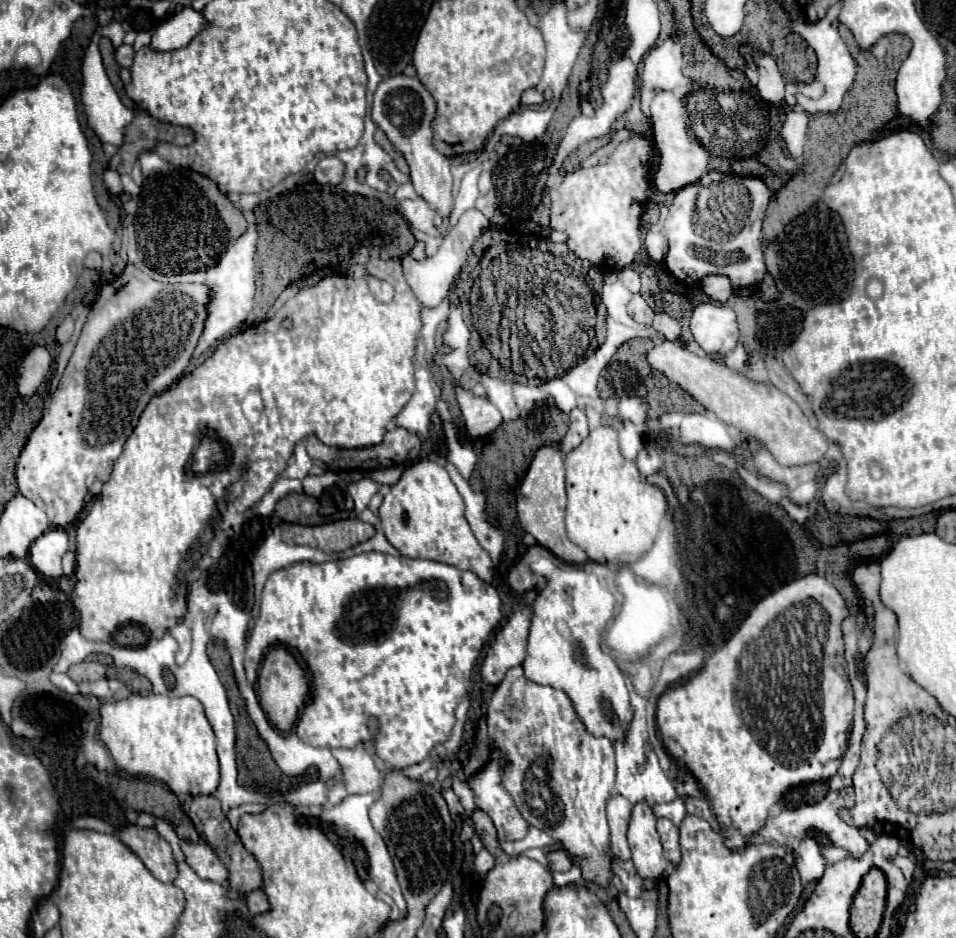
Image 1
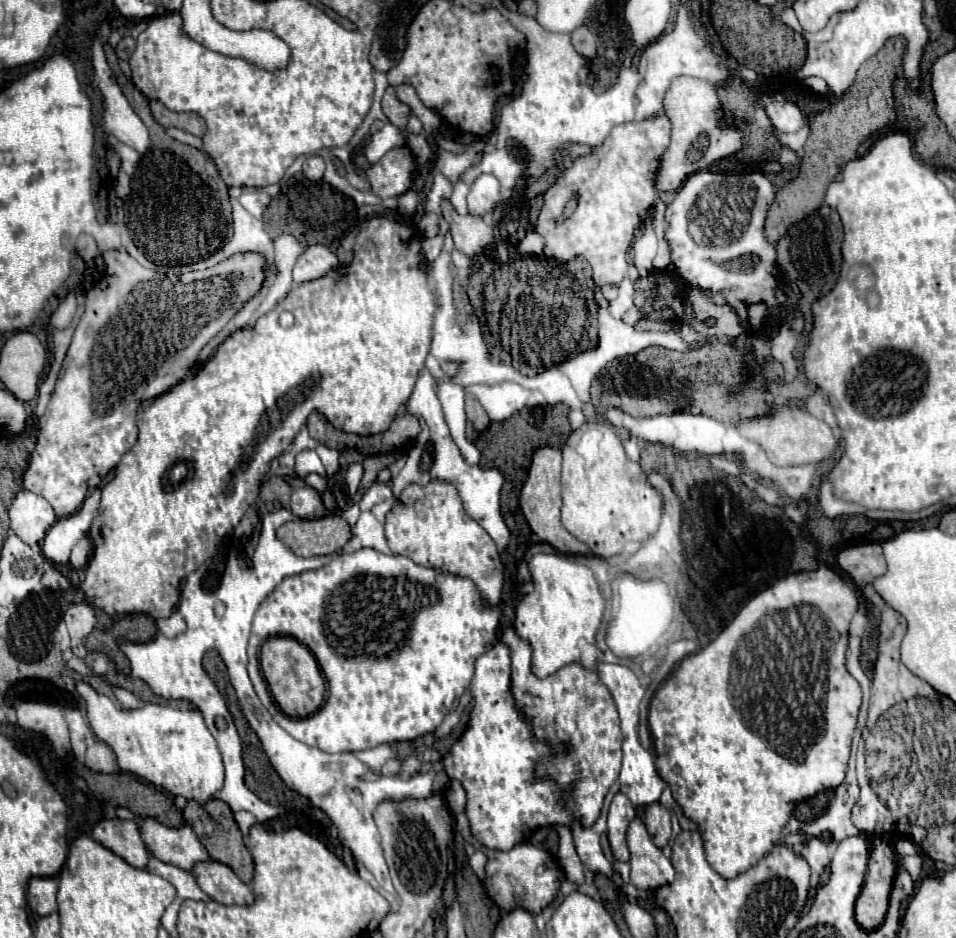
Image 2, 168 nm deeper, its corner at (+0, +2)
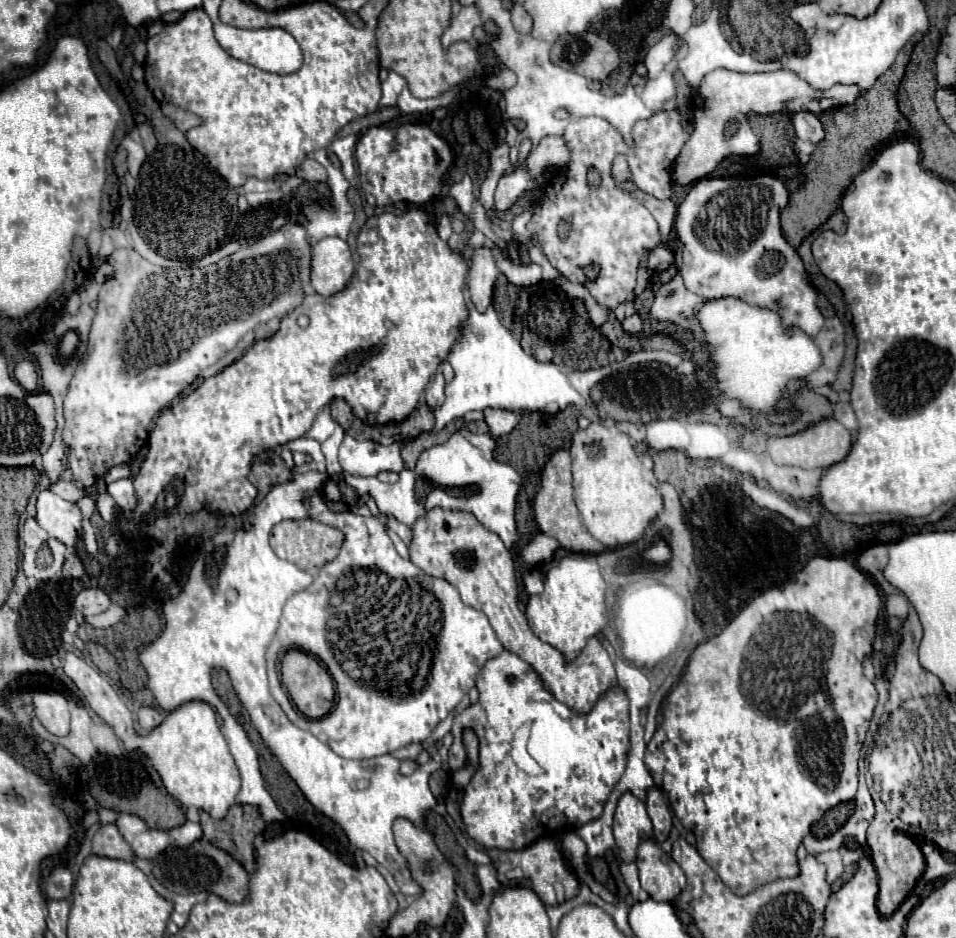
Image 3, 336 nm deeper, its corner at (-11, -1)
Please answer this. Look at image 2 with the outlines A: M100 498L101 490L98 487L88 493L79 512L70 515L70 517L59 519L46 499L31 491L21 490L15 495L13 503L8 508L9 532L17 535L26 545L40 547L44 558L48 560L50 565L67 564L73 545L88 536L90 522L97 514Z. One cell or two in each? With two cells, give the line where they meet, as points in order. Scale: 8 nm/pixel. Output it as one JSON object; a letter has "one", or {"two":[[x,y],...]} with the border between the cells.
{"A":{"two":[[57,518],[44,534],[40,546]]}}

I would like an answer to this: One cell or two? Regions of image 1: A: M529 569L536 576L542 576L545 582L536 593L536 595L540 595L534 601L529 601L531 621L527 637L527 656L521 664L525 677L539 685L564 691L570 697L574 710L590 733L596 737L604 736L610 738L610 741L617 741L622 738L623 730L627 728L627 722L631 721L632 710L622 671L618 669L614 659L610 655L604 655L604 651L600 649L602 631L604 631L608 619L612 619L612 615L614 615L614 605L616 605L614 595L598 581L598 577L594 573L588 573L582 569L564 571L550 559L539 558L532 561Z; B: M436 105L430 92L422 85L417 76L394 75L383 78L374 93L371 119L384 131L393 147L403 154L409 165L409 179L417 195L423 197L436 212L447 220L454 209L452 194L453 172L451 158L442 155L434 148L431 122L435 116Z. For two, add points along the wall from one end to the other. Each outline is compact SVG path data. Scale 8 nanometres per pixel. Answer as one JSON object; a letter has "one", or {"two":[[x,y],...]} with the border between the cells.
{"A":"one","B":"one"}

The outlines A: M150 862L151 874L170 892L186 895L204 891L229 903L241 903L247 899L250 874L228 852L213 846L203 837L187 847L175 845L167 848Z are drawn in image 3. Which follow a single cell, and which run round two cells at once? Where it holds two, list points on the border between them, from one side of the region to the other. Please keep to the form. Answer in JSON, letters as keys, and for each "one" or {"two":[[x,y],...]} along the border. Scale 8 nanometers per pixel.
{"A":"one"}

